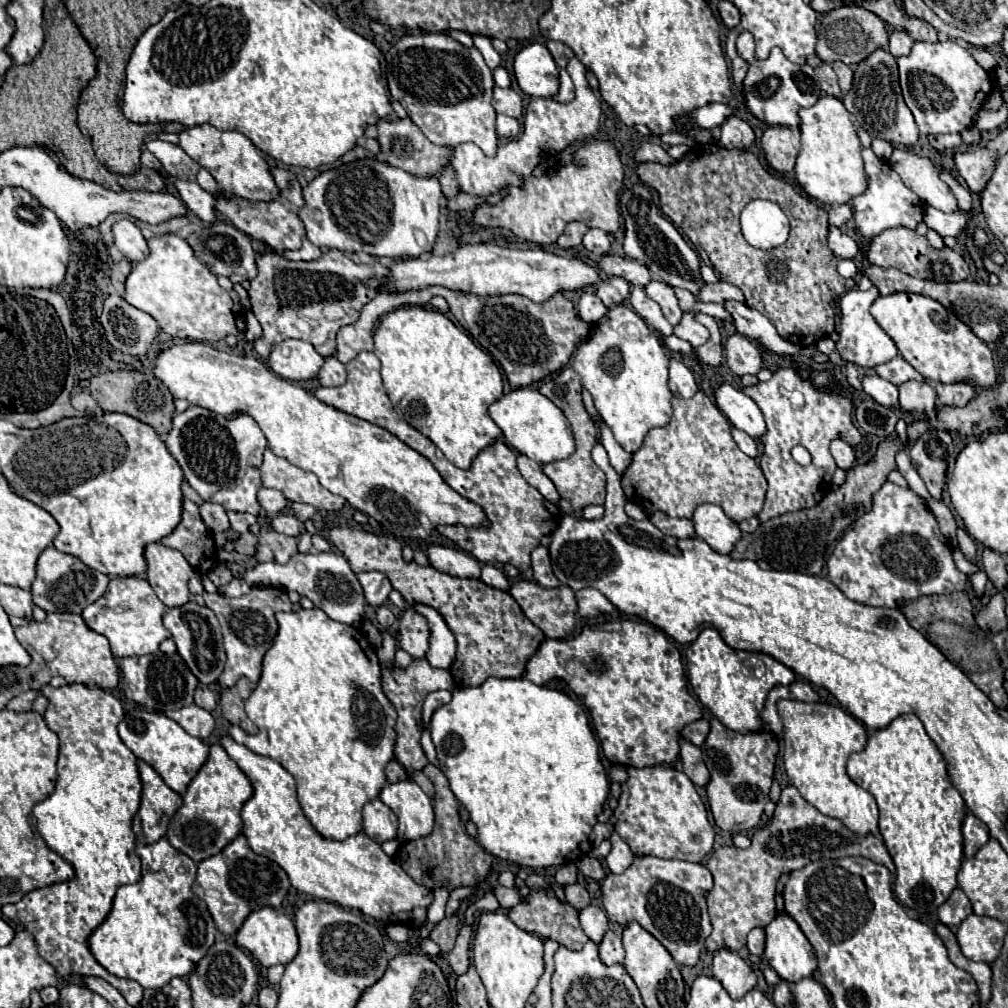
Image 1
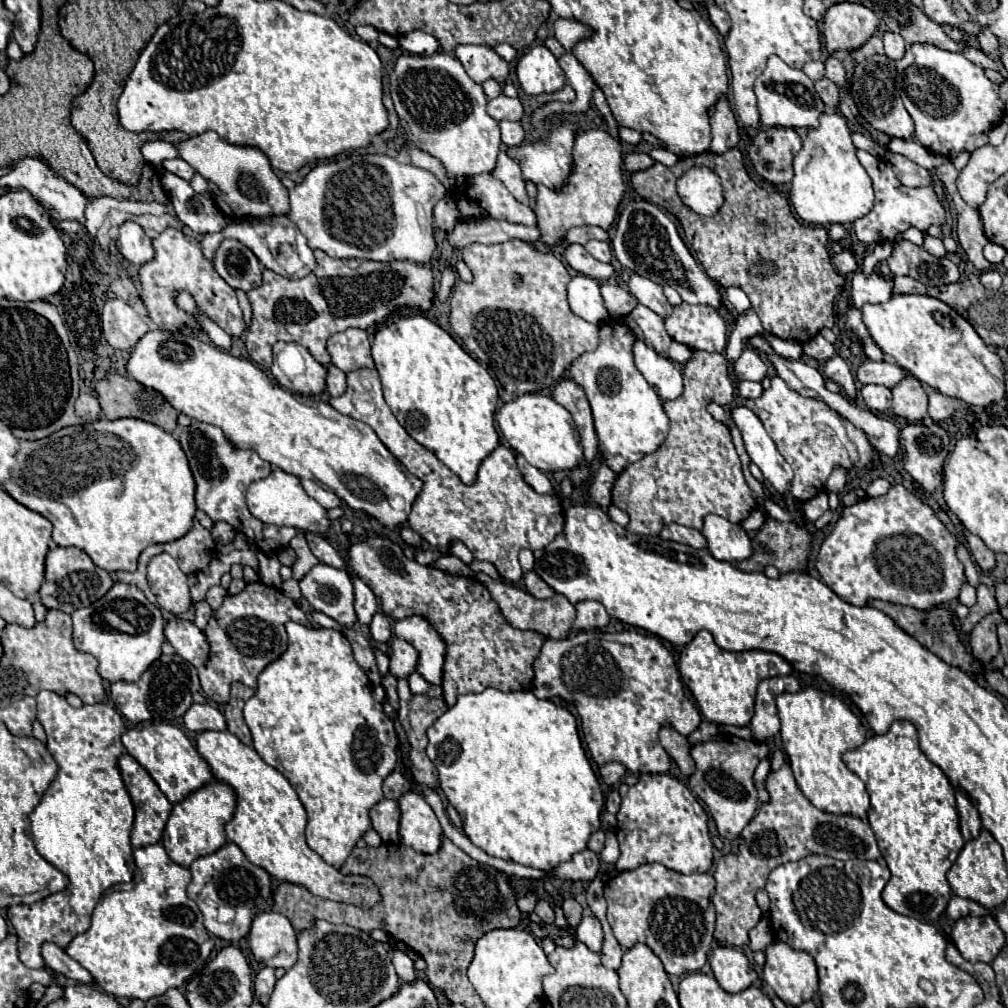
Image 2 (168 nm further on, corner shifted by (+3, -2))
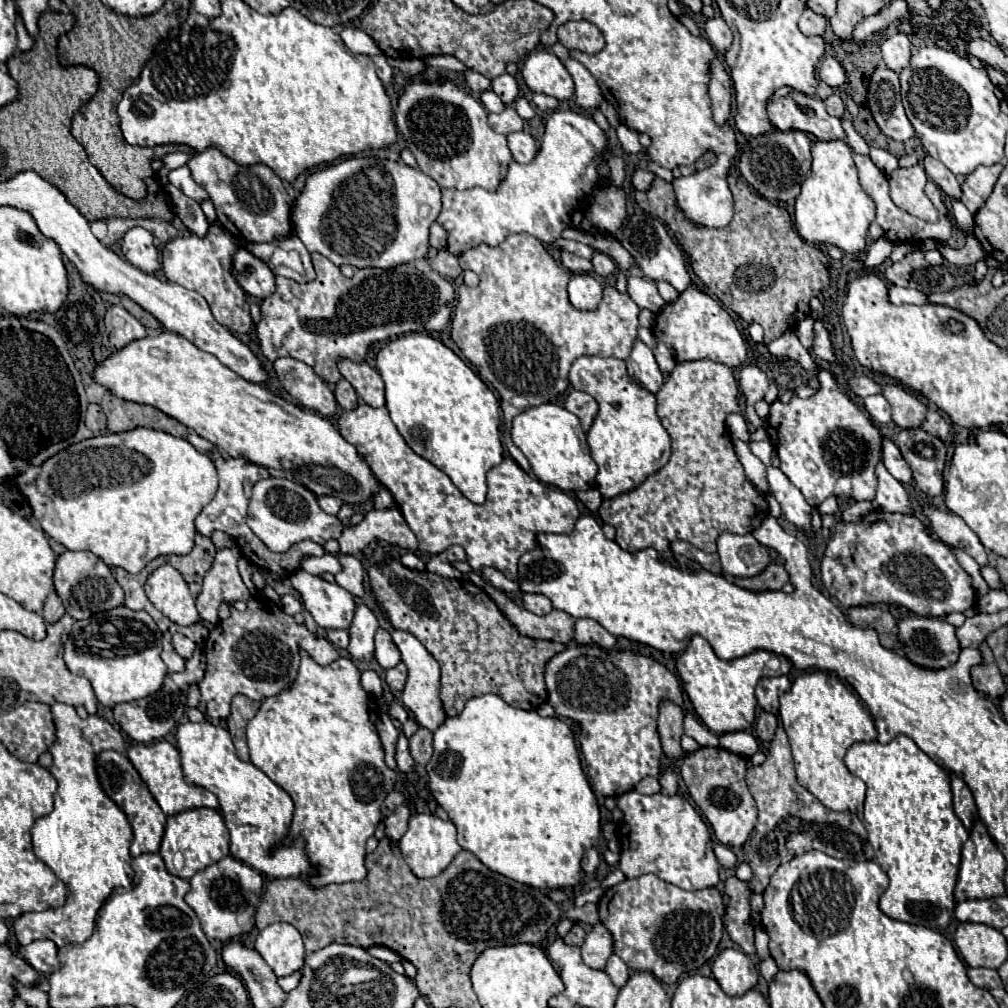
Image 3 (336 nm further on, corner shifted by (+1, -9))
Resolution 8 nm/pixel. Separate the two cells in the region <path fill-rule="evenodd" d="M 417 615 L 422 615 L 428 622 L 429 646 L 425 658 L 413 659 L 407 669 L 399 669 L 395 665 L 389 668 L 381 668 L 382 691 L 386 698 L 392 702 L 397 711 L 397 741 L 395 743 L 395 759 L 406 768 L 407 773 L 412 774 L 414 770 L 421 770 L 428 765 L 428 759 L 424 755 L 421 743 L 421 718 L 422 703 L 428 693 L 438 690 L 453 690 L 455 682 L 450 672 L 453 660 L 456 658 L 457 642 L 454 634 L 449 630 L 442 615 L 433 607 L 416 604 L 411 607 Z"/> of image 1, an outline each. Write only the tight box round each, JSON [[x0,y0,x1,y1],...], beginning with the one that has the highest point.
[[411,604,457,670],[381,658,455,774]]

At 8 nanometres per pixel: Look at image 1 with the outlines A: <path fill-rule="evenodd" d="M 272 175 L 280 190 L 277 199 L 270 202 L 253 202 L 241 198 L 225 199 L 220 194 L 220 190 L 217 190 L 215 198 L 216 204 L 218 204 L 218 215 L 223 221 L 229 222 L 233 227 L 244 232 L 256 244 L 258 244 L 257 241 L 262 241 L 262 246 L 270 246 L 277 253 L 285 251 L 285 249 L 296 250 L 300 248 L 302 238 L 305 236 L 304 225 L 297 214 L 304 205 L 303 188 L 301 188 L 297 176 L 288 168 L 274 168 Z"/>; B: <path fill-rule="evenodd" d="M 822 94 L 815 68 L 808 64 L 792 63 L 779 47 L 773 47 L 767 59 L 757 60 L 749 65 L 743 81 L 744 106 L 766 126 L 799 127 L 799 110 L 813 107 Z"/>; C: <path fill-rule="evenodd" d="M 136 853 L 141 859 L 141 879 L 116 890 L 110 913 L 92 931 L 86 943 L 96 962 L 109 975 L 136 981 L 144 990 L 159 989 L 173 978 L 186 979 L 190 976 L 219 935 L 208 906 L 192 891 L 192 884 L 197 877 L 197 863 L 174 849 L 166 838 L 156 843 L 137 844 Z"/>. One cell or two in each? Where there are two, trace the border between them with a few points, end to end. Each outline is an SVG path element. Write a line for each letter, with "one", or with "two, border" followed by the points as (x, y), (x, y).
A: one
B: one
C: one

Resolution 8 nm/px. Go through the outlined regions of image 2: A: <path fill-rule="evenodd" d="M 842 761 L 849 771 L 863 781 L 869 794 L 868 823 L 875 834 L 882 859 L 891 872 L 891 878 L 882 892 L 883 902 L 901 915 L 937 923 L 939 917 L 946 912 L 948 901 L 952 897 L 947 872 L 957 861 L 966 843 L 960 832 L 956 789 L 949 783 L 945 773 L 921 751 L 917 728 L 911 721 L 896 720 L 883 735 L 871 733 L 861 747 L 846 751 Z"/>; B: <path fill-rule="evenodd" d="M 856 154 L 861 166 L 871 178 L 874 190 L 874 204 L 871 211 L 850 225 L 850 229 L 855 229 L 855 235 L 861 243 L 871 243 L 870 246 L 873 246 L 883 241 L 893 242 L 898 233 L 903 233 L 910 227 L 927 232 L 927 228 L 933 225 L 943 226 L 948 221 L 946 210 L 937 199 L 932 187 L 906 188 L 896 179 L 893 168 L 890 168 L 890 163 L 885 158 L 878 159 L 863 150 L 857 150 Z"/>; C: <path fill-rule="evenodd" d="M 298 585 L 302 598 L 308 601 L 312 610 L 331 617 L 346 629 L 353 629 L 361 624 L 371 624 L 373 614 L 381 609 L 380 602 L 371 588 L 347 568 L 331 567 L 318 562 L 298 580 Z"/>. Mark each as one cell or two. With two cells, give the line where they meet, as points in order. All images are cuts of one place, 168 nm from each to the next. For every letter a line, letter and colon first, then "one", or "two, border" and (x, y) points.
A: one
B: one
C: two, border (351, 573), (354, 596), (353, 608), (359, 624)

